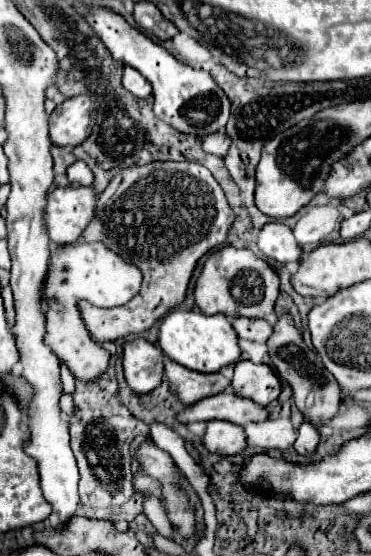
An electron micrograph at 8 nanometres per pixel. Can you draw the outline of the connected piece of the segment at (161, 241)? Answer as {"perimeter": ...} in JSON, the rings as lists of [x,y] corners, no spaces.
{"perimeter":[[[154,161],[148,165],[132,165],[132,167],[122,169],[120,185],[114,189],[114,185],[110,183],[108,189],[100,195],[96,221],[88,225],[88,229],[82,233],[82,239],[84,241],[104,241],[112,251],[120,253],[120,257],[138,265],[144,273],[144,283],[142,283],[142,291],[122,307],[100,309],[84,301],[80,303],[84,323],[88,325],[88,331],[92,333],[92,337],[104,343],[104,341],[118,341],[126,335],[140,335],[142,331],[150,329],[158,319],[162,319],[166,313],[176,309],[186,299],[188,283],[192,279],[196,263],[208,251],[212,251],[214,247],[226,241],[234,219],[236,215],[232,207],[228,205],[222,187],[212,177],[212,173],[200,163]]]}

